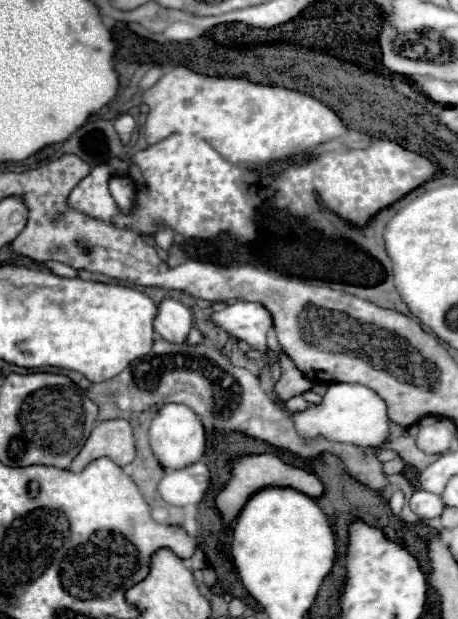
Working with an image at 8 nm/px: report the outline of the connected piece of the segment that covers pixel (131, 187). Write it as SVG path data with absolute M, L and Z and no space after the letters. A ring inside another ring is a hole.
M112 176L108 180L108 188L112 198L116 200L118 208L124 214L130 214L134 210L134 200L136 200L136 184L130 176Z

